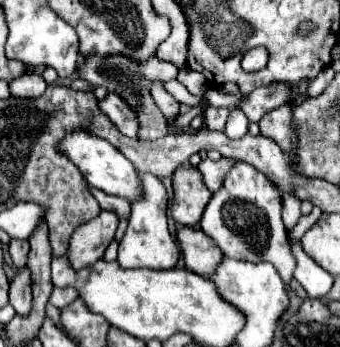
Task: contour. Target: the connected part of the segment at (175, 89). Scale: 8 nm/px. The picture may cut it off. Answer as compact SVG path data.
M171 79L171 81L165 81L163 83L163 87L179 101L179 103L185 103L185 105L189 105L189 107L201 107L203 109L203 125L201 125L201 129L207 129L207 125L205 125L205 109L207 109L207 105L205 105L205 101L203 101L203 97L195 97L195 95L191 95L177 79Z

